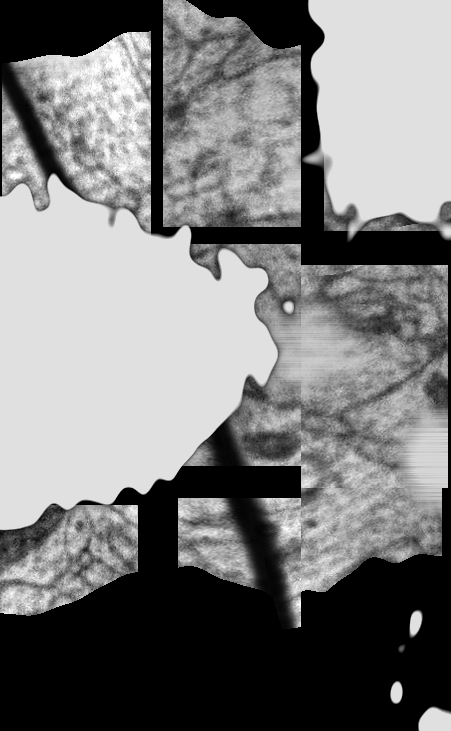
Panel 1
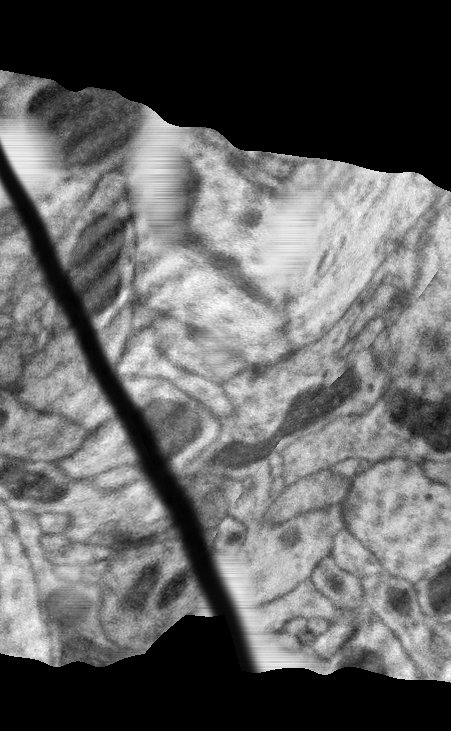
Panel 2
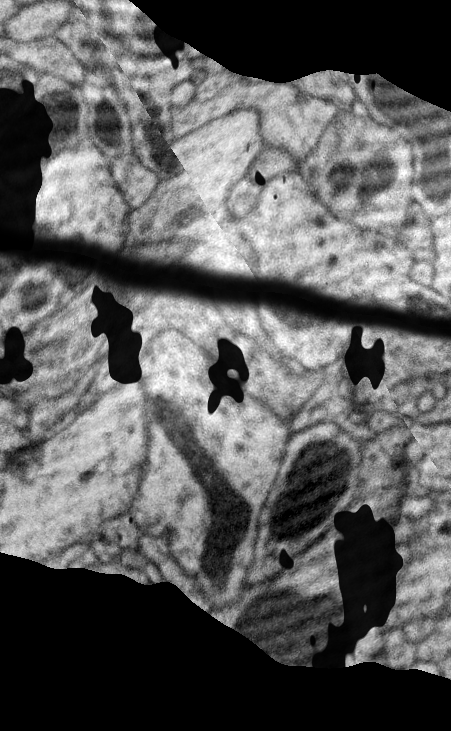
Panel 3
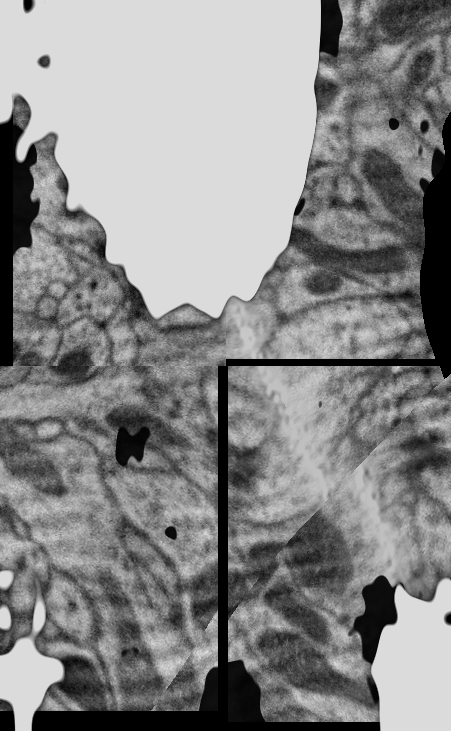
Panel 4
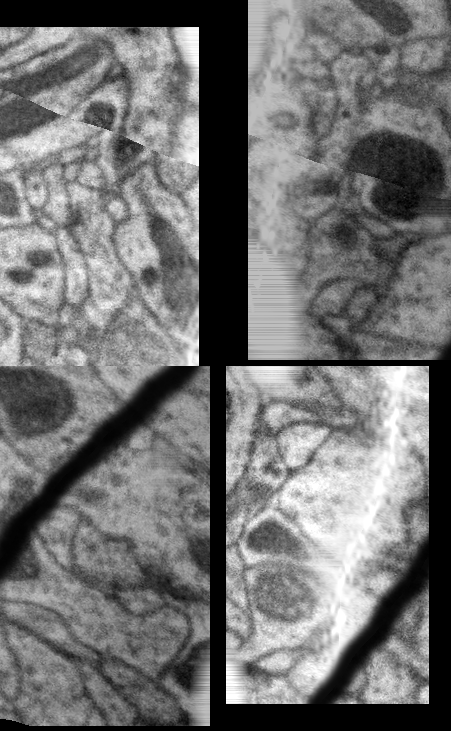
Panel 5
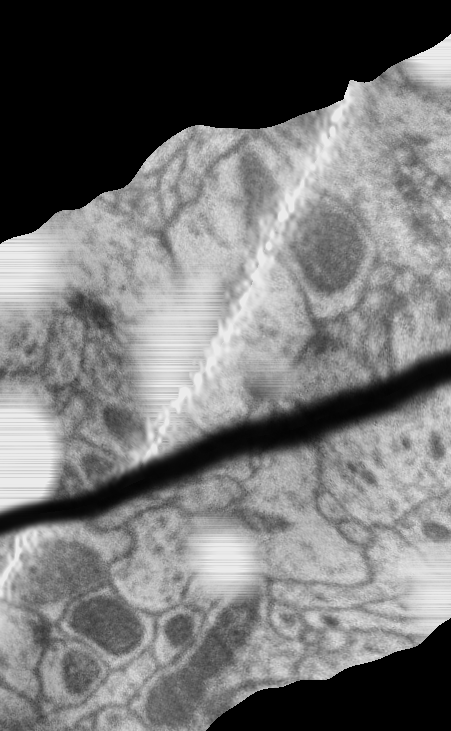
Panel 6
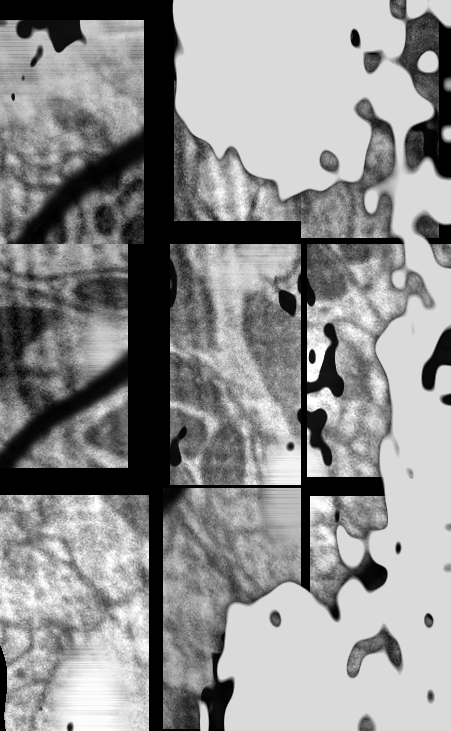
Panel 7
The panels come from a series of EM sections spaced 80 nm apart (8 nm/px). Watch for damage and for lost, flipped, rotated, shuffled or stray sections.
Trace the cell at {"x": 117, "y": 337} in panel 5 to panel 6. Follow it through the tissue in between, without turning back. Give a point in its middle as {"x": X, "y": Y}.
{"x": 275, "y": 528}

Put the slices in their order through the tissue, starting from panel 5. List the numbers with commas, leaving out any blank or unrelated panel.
5, 2, 3, 6, 1, 7, 4

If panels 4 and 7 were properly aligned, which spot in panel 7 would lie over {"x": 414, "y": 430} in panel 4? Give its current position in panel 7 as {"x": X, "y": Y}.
{"x": 28, "y": 577}

